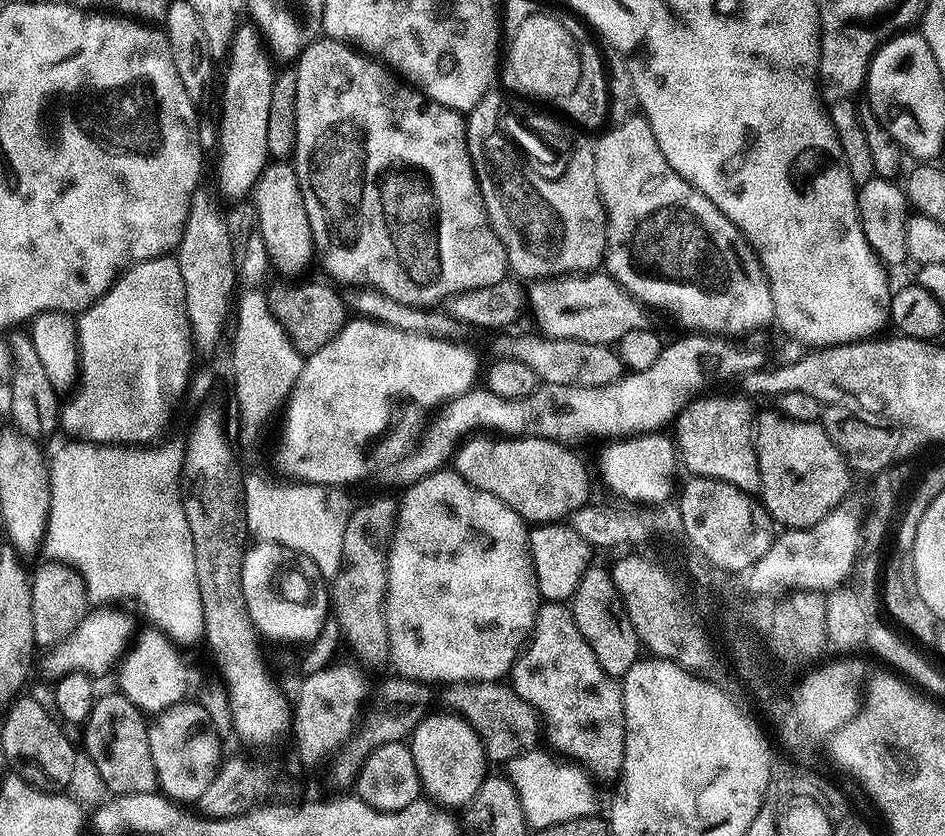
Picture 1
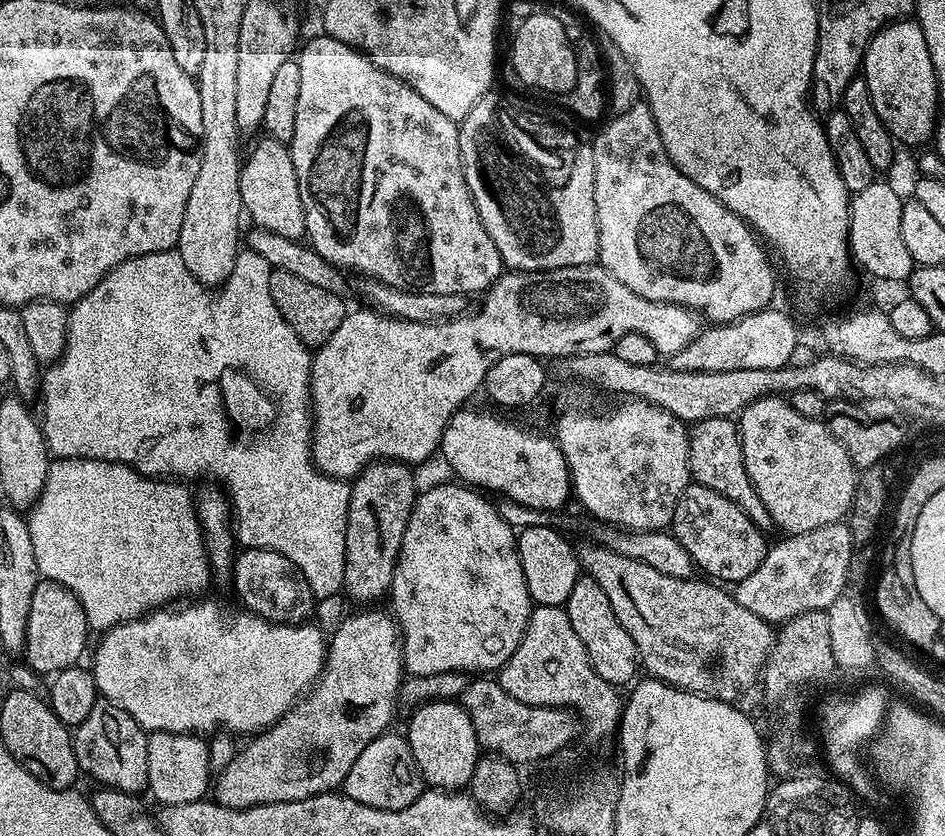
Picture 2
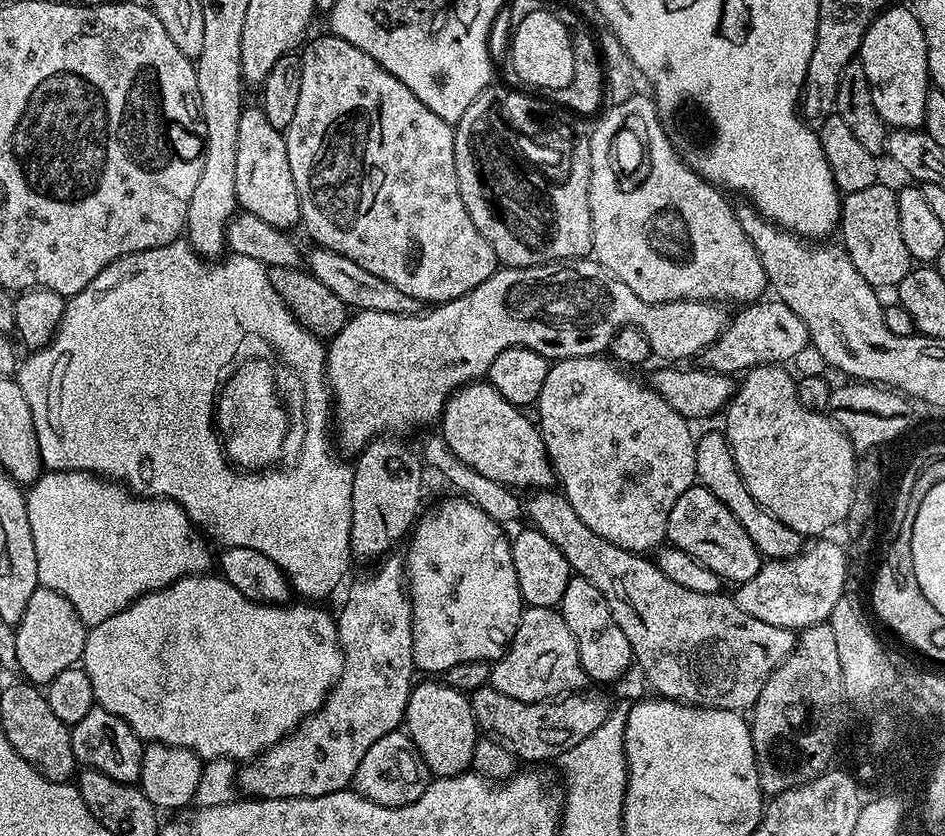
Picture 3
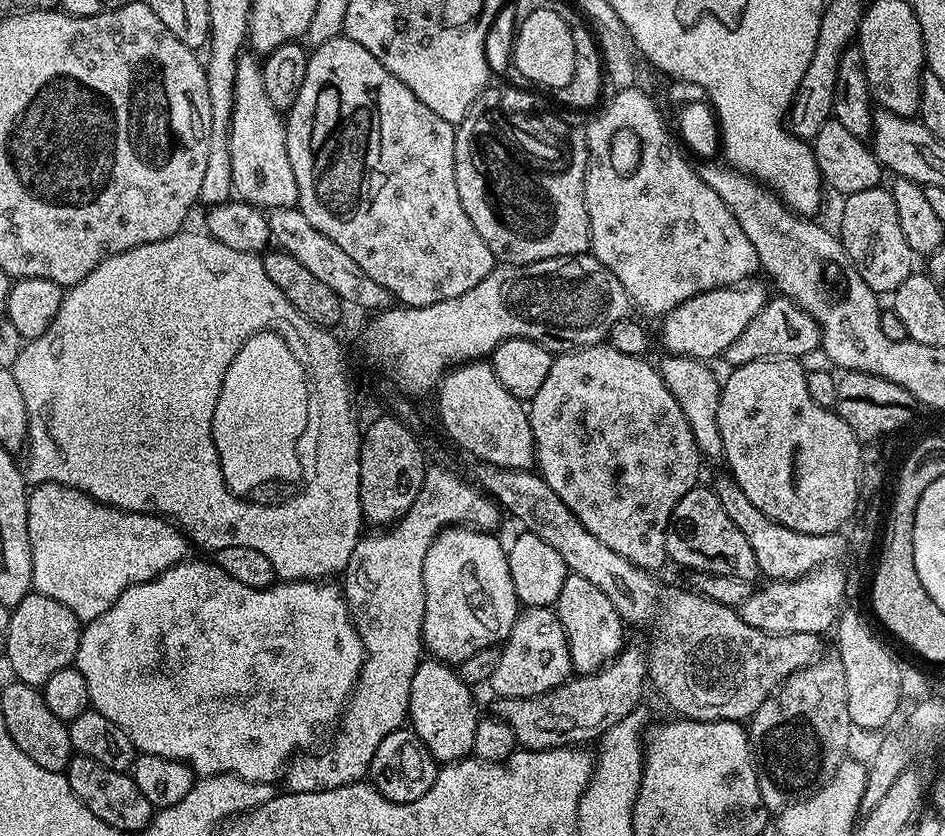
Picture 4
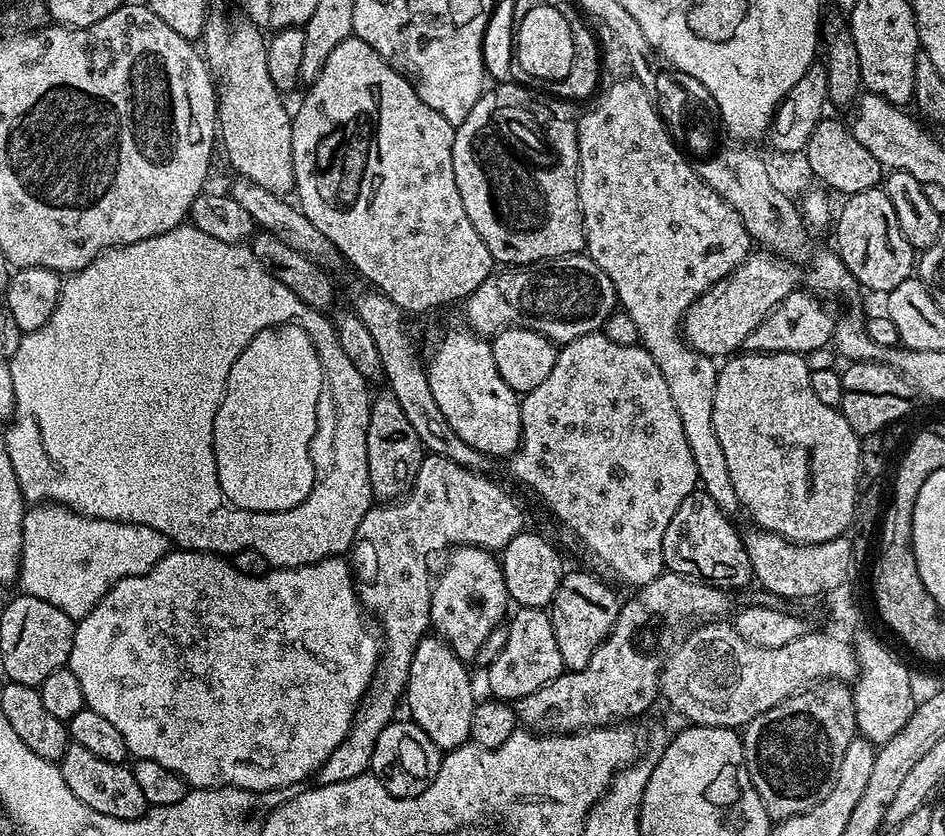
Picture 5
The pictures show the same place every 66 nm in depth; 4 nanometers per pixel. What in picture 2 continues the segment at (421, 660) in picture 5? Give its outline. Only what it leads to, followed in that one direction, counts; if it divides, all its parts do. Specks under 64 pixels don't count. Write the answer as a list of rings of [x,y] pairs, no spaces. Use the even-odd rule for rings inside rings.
[[[430,700],[427,704],[421,704],[411,713],[408,720],[408,745],[414,750],[414,762],[418,762],[418,770],[422,774],[425,785],[436,790],[464,790],[472,783],[474,766],[479,762],[482,749],[478,739],[478,733],[470,722],[466,710],[456,700]]]

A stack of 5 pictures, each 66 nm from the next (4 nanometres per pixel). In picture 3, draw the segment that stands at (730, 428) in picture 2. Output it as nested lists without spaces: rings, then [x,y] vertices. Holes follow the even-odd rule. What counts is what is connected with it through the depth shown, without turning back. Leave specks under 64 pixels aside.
[[[723,431],[708,432],[704,437],[701,435],[697,439],[696,478],[703,487],[710,490],[710,494],[714,494],[714,498],[718,498],[718,502],[722,502],[722,506],[726,506],[726,510],[730,510],[730,514],[734,514],[734,518],[738,518],[742,530],[750,534],[750,542],[754,542],[761,557],[768,560],[788,560],[791,556],[800,555],[802,551],[800,533],[790,530],[790,526],[775,520],[754,498],[754,494],[746,490],[746,482],[742,482],[742,474],[734,462],[728,437]]]

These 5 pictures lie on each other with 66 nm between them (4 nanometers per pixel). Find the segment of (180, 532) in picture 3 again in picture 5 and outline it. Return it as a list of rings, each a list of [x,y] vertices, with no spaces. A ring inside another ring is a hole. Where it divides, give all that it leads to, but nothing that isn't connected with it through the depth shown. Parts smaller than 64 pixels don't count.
[[[40,502],[29,507],[22,522],[22,554],[18,588],[25,596],[42,598],[58,606],[74,622],[79,622],[122,578],[146,574],[170,551],[170,541],[158,530],[141,524],[123,524],[117,520],[99,520],[83,516],[62,504]]]

